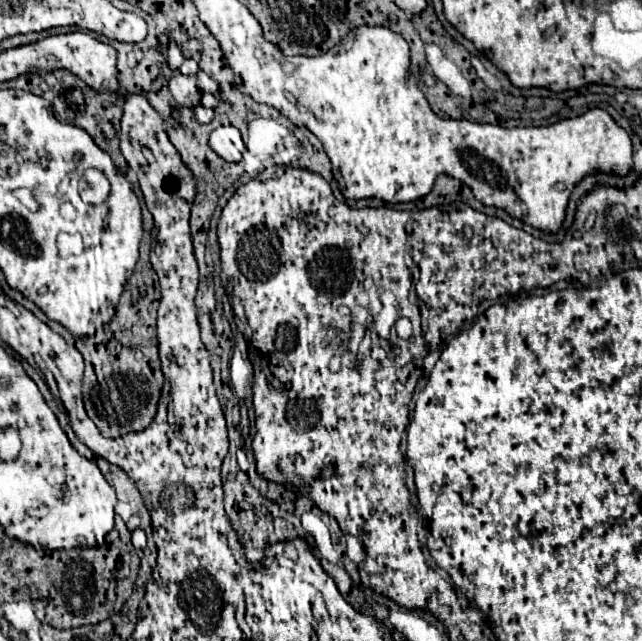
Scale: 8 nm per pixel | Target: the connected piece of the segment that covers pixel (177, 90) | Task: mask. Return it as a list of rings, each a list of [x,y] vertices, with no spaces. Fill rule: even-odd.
[[[176,74],[170,82],[168,82],[170,94],[174,96],[178,106],[196,106],[200,104],[200,94],[198,94],[198,85],[196,76],[184,76],[184,74]]]

